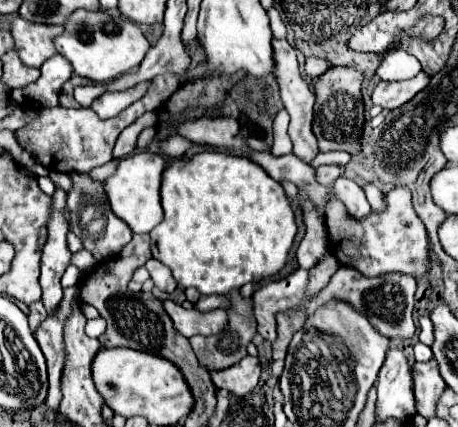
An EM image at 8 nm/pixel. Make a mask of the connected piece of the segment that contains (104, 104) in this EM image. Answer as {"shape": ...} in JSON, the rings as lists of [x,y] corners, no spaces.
{"shape":[[[148,81],[146,83],[138,83],[126,91],[110,91],[104,93],[102,97],[98,97],[98,101],[94,101],[92,109],[98,113],[98,117],[102,119],[110,119],[116,117],[122,109],[126,109],[128,105],[132,105],[134,101],[138,101],[148,89]]]}

